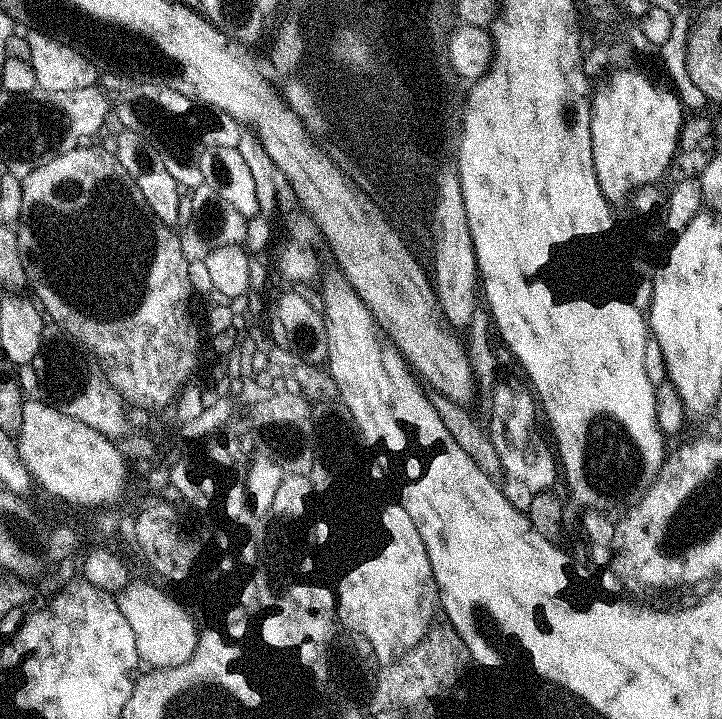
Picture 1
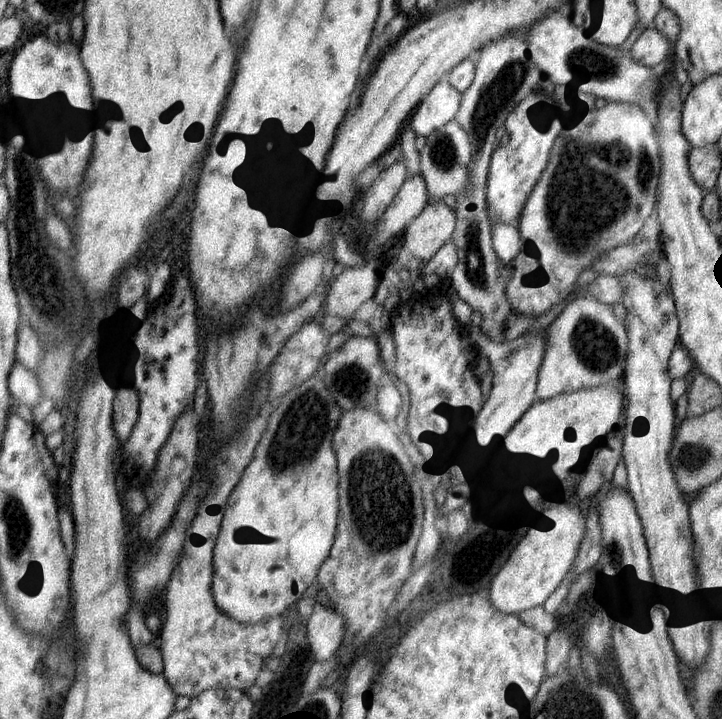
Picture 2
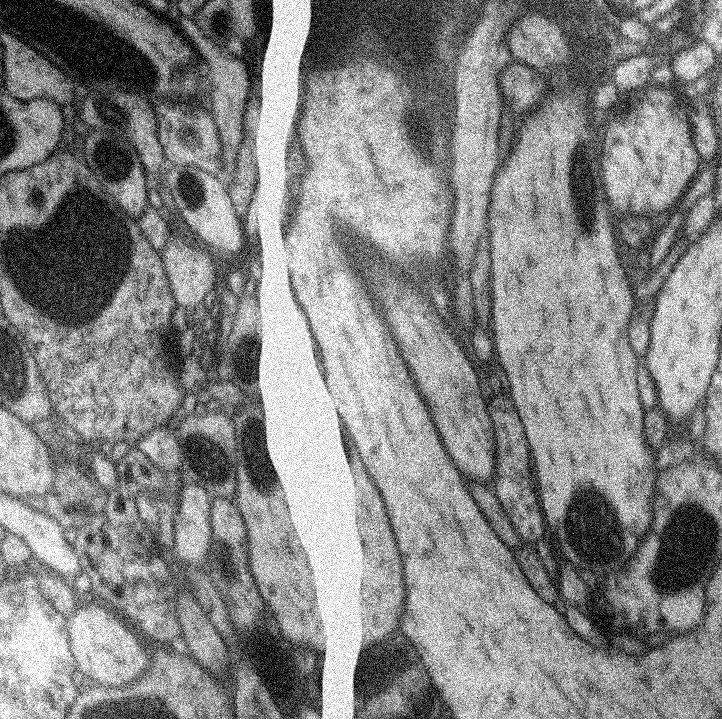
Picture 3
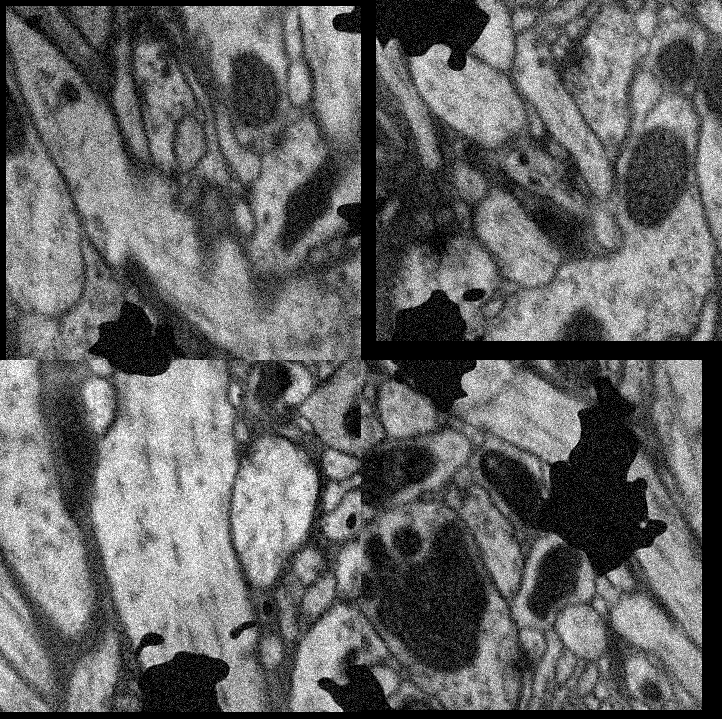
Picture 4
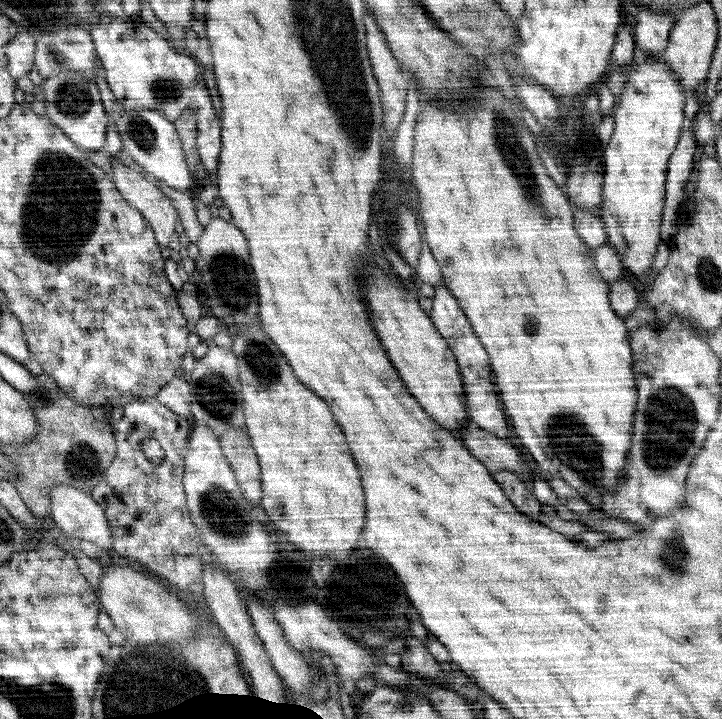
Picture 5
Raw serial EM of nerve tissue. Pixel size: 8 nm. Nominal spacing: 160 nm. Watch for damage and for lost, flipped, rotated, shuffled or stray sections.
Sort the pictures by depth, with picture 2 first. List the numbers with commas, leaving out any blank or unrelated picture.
2, 4, 1, 3, 5

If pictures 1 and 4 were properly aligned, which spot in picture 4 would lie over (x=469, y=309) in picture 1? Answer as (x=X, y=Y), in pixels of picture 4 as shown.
(x=108, y=661)

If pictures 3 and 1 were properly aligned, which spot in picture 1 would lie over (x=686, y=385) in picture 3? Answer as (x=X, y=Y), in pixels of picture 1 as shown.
(x=699, y=331)

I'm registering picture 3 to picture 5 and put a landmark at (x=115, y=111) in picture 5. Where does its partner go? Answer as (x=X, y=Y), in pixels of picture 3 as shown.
(x=153, y=163)

